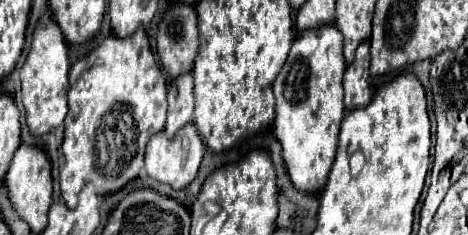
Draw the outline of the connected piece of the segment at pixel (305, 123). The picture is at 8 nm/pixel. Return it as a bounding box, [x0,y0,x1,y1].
[273,25,345,195]

